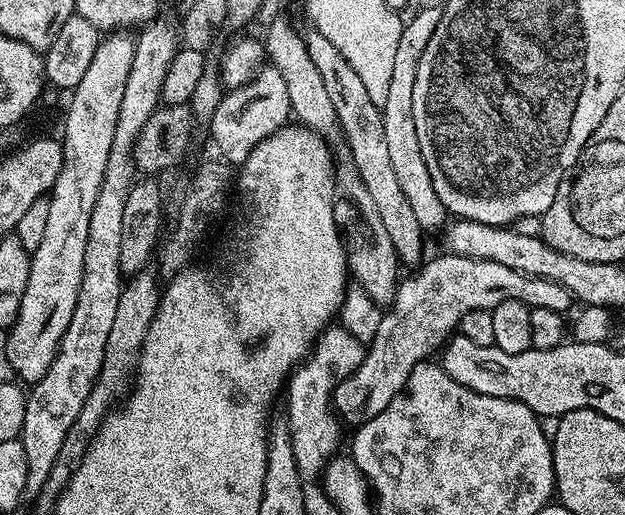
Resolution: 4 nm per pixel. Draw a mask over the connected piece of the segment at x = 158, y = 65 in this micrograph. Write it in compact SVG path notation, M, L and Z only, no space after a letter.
M163 16L148 22L138 33L133 68L129 68L129 80L125 80L121 112L117 112L113 148L109 148L109 164L105 164L101 192L97 192L97 204L93 204L93 216L89 216L89 238L85 240L85 268L81 276L81 290L77 292L77 306L73 308L73 318L61 336L57 356L53 364L49 364L49 372L45 372L45 376L26 391L25 420L18 439L25 448L28 495L37 496L45 488L45 480L49 480L49 472L53 472L57 452L61 452L61 444L65 444L65 436L69 428L73 428L73 420L81 416L81 408L101 372L105 344L117 313L117 300L125 285L118 260L125 200L137 181L135 142L149 118L161 106L162 85L180 49L181 38L176 27L171 27Z

